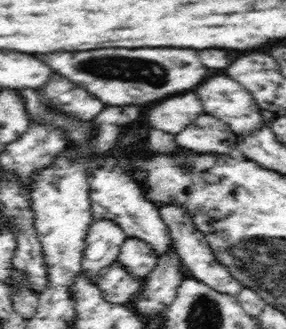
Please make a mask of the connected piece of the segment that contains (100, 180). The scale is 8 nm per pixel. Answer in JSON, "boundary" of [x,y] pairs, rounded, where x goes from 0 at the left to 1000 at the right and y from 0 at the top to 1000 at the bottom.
{"boundary":[[[378,477],[371,502],[336,514],[336,526],[308,547],[315,559],[315,608],[322,653],[336,666],[385,666],[406,684],[420,684],[434,696],[434,708],[448,720],[483,720],[497,733],[510,733],[517,745],[531,745],[538,769],[549,781],[580,775],[587,757],[601,751],[601,726],[587,708],[580,678],[566,672],[545,623],[531,623],[524,611],[503,605],[490,568],[455,544],[455,532],[441,526],[441,483],[406,483],[406,477]]]}

